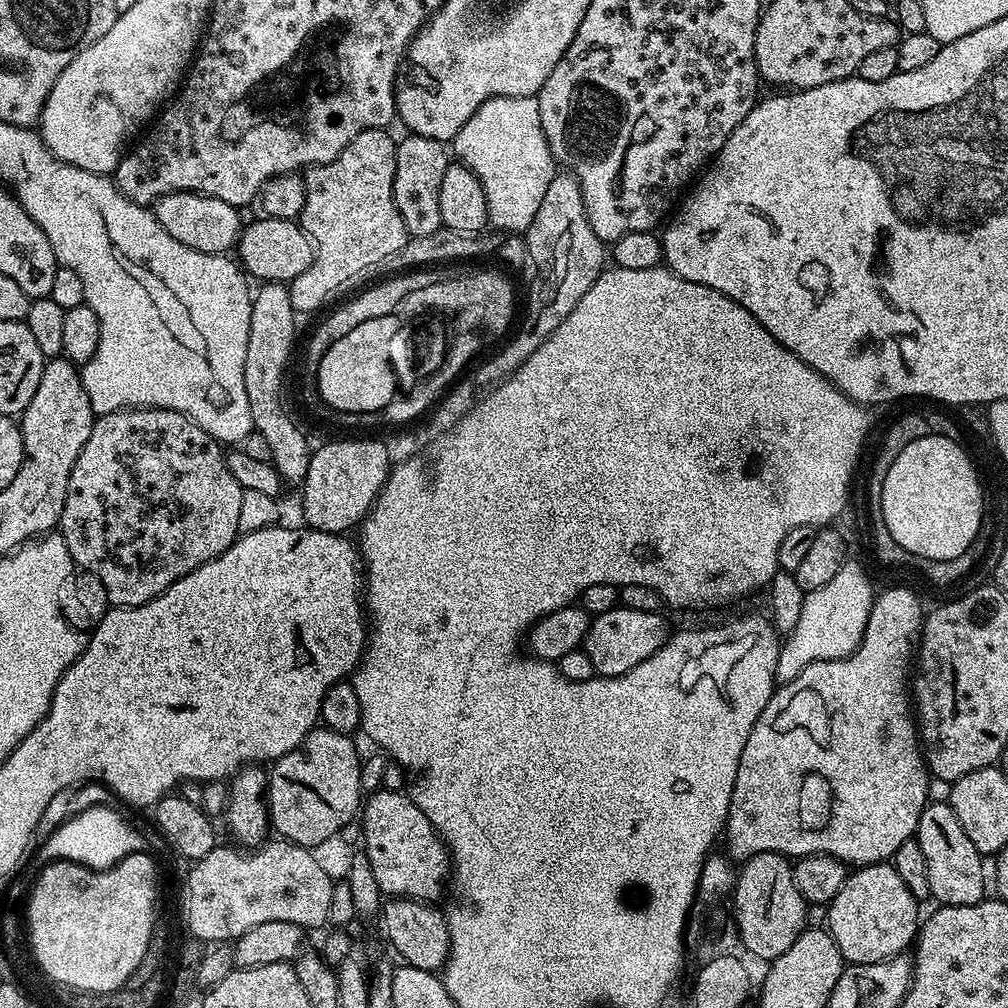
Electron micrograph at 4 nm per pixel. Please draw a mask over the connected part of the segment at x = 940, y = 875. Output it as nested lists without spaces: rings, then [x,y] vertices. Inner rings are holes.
[[[927,803],[918,818],[916,835],[914,837],[918,846],[922,846],[922,854],[926,857],[926,874],[930,878],[930,890],[932,891],[931,899],[937,900],[937,905],[943,906],[970,906],[978,903],[979,900],[985,899],[984,892],[984,864],[985,857],[981,856],[974,842],[962,830],[962,822],[958,822],[958,814],[954,814],[951,804],[932,804]]]

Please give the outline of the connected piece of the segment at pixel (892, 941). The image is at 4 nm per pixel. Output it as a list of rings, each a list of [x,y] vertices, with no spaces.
[[[891,863],[865,864],[846,877],[842,890],[838,890],[838,894],[828,905],[826,928],[831,932],[834,942],[838,942],[838,950],[848,964],[877,964],[892,956],[901,955],[905,951],[904,947],[907,944],[909,947],[915,941],[918,935],[918,921],[921,919],[916,907],[916,896],[906,890],[906,882],[898,878],[898,870],[894,870]]]

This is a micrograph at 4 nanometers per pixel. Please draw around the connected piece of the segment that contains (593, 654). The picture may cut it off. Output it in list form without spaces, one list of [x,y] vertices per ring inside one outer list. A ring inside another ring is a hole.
[[[623,606],[595,617],[582,647],[586,654],[590,654],[590,662],[594,662],[596,676],[624,676],[653,656],[670,635],[668,624],[662,617],[660,612],[630,610]]]

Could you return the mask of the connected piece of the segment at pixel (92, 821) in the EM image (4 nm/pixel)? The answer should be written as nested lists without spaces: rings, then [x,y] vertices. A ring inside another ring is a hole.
[[[95,806],[84,812],[69,817],[64,823],[59,826],[45,843],[37,847],[34,858],[36,865],[43,866],[56,861],[64,861],[73,863],[80,863],[84,867],[95,868],[97,870],[102,868],[111,868],[120,860],[124,860],[134,852],[141,852],[145,849],[146,838],[142,833],[140,834],[126,819],[122,818],[119,811],[113,808],[104,808]]]

